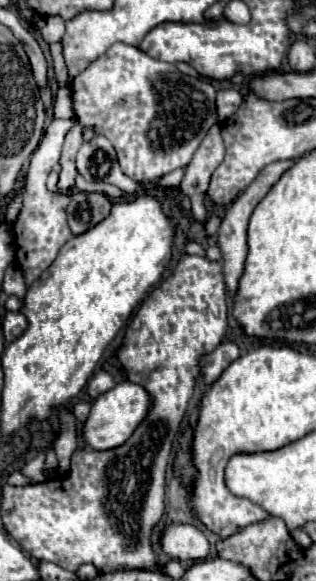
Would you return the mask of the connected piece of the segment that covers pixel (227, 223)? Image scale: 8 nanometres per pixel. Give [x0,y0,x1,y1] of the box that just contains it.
[218,160,294,294]

